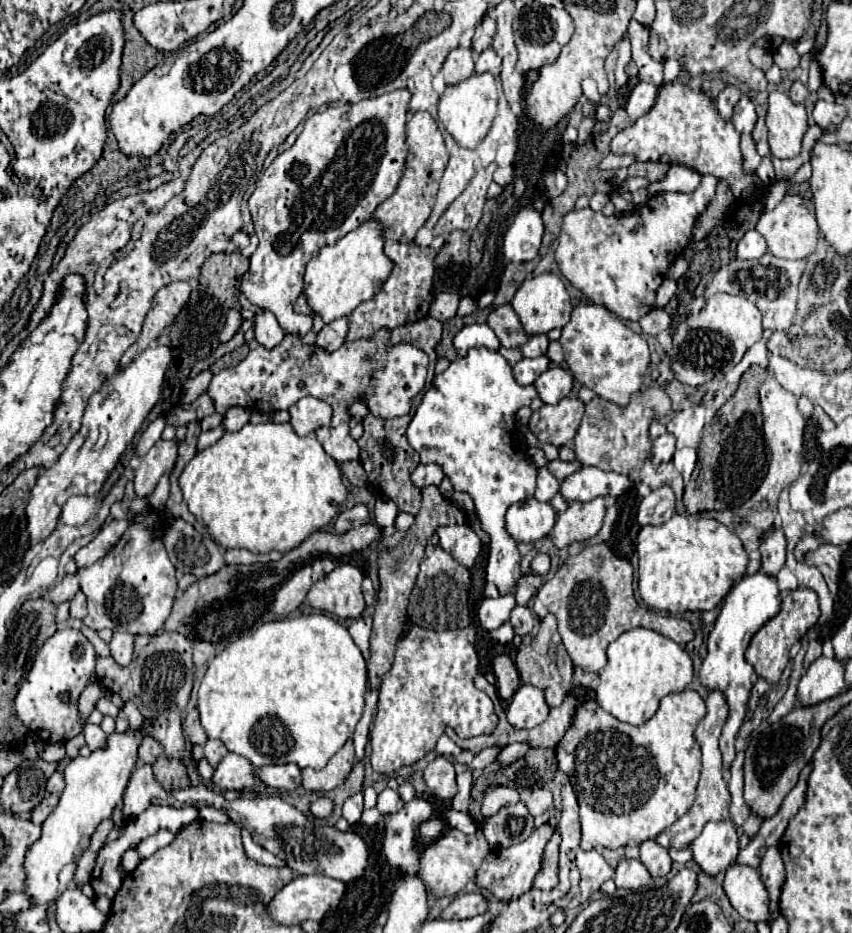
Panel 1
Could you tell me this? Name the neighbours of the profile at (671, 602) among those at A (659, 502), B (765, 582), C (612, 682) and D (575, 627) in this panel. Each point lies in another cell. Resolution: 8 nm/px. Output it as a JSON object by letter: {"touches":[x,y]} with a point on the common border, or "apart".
{"A":{"touches":[655,524]},"B":{"touches":[731,588]},"C":"apart","D":{"touches":[662,612]}}

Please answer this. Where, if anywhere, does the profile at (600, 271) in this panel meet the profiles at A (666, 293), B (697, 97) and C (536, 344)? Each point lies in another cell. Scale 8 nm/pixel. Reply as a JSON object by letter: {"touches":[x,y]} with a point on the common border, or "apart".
{"A":{"touches":[656,291]},"B":{"touches":[711,174]},"C":"apart"}

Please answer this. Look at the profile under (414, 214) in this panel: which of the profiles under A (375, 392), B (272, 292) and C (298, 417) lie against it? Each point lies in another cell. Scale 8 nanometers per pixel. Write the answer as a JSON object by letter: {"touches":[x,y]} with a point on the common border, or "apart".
{"A":"apart","B":{"touches":[402,171]},"C":"apart"}

